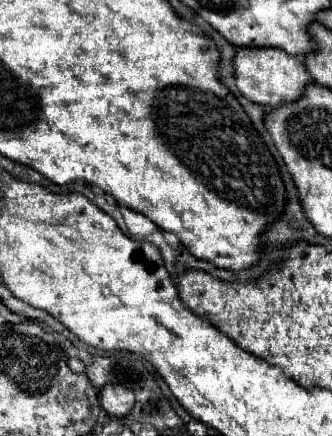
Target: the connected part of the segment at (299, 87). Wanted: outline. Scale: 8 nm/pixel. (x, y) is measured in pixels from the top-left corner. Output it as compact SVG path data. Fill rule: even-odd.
M239 47L235 55L235 81L239 91L253 103L279 107L281 103L293 103L303 97L307 85L313 83L303 57L287 55L283 49L267 49L267 47Z

